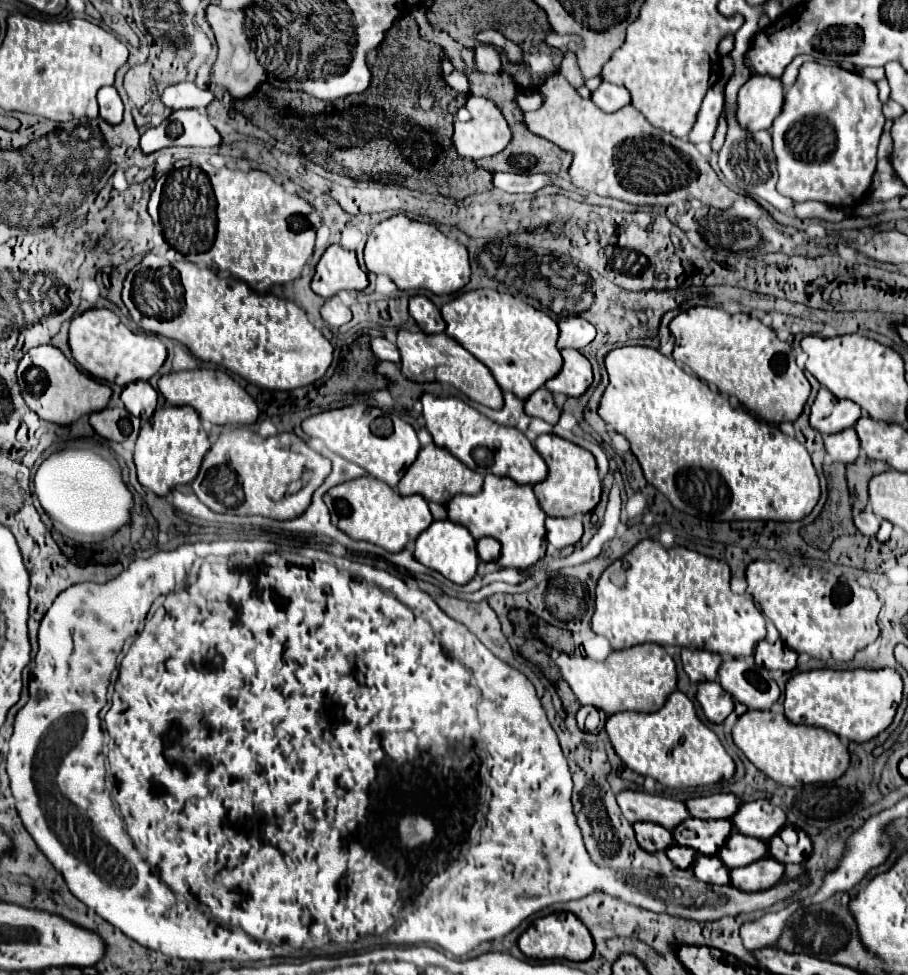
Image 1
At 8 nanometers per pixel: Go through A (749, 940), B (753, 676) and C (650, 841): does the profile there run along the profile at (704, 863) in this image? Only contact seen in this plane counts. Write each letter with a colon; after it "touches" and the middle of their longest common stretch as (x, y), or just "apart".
A: apart
B: apart
C: apart

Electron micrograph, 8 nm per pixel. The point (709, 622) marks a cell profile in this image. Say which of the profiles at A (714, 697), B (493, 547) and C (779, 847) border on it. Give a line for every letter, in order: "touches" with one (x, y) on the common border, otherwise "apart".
A: apart
B: apart
C: apart

